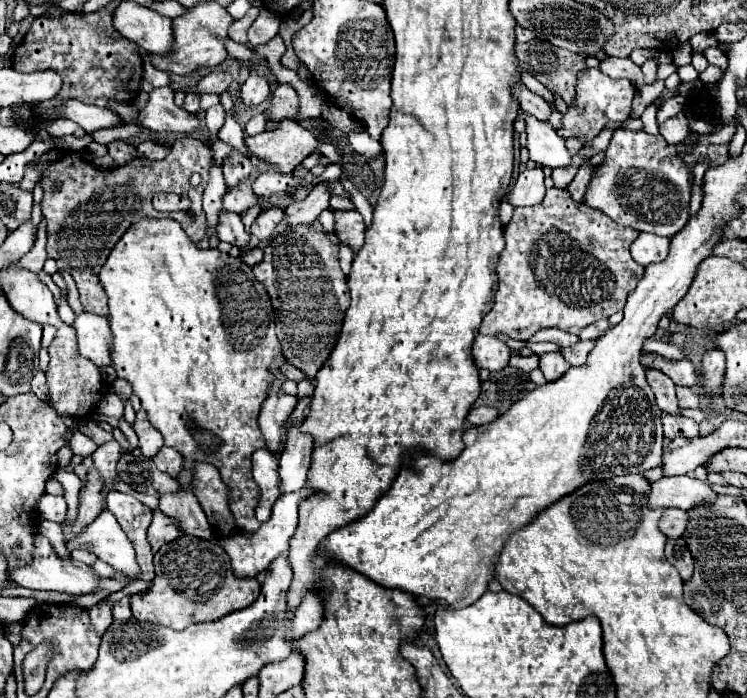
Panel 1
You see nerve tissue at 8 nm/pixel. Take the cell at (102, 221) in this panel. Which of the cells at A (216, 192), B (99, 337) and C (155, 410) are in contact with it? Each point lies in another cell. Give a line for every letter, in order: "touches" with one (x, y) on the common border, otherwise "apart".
A: touches (202, 204)
B: touches (97, 314)
C: touches (121, 237)

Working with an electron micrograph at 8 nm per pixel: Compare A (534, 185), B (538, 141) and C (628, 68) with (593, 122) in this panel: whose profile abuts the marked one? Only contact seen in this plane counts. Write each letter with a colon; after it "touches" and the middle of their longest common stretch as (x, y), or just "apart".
A: apart
B: touches (559, 135)
C: touches (617, 77)

